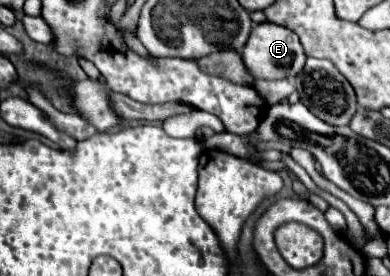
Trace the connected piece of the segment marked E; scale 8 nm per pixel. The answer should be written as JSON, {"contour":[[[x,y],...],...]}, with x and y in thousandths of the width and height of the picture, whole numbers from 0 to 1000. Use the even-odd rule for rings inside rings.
{"contour":[[[674,80],[674,87],[654,87],[644,109],[644,130],[623,174],[623,225],[628,246],[638,254],[638,268],[654,290],[756,290],[756,275],[772,261],[772,246],[782,239],[782,188],[777,167],[762,138],[756,116],[746,116],[731,94],[710,94],[700,80]]]}

